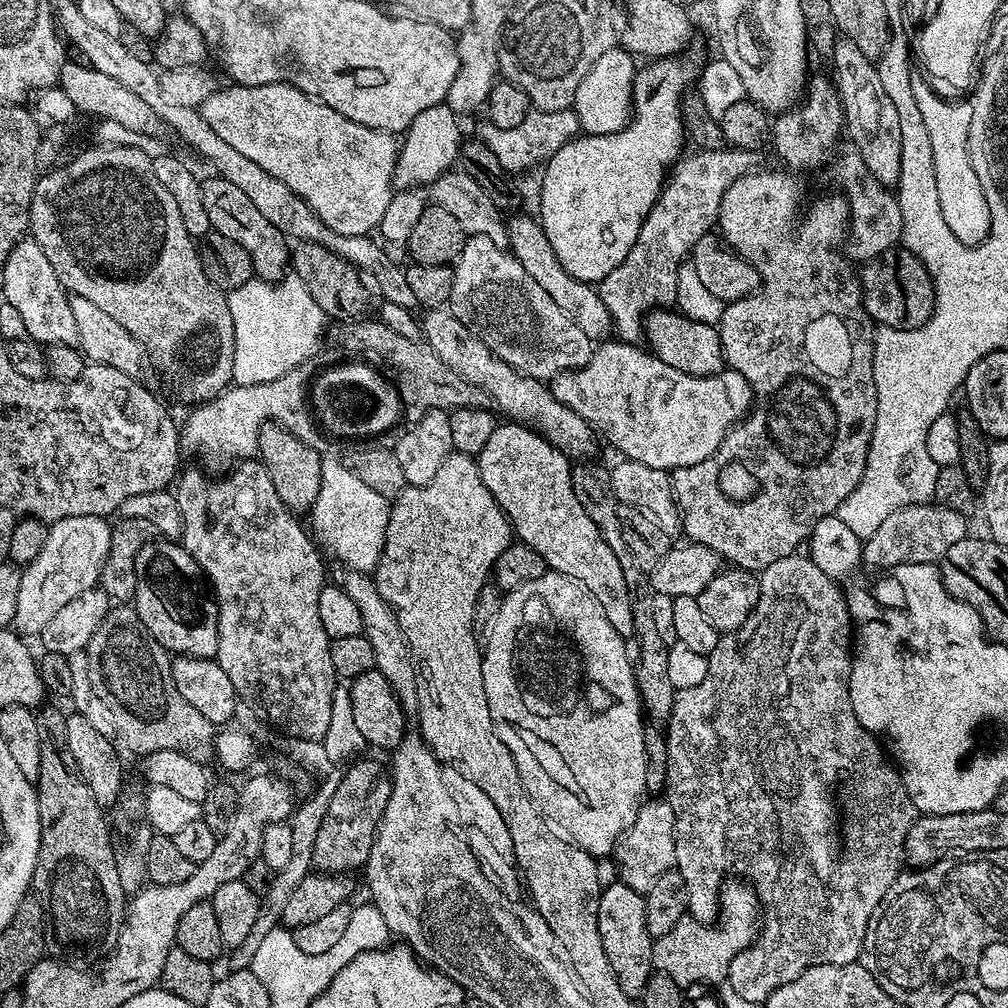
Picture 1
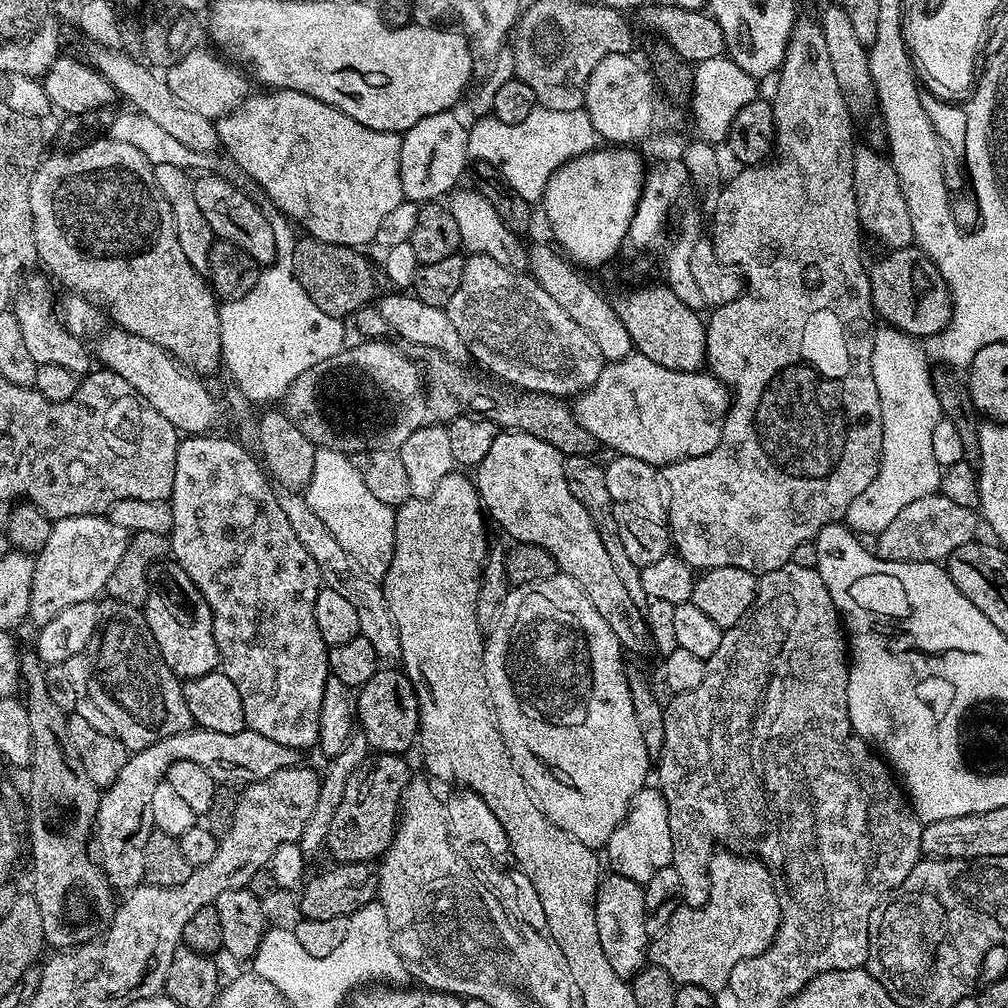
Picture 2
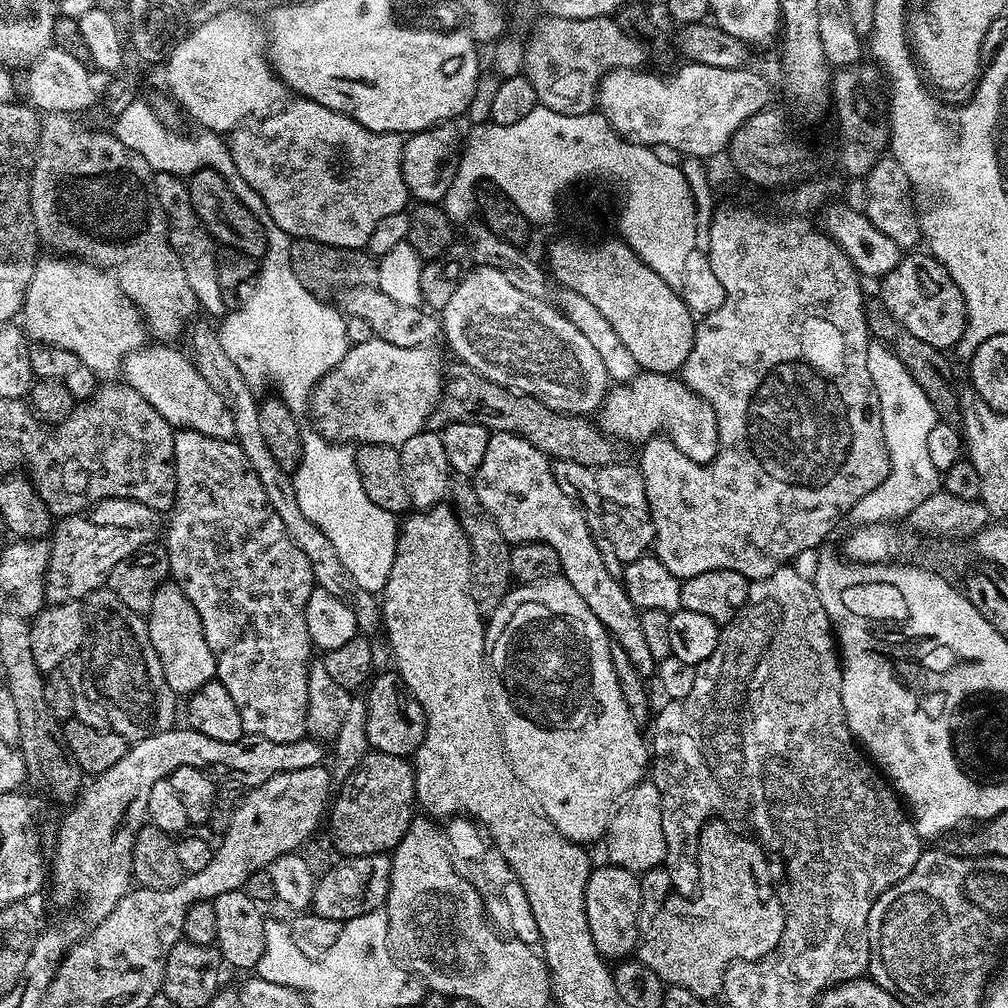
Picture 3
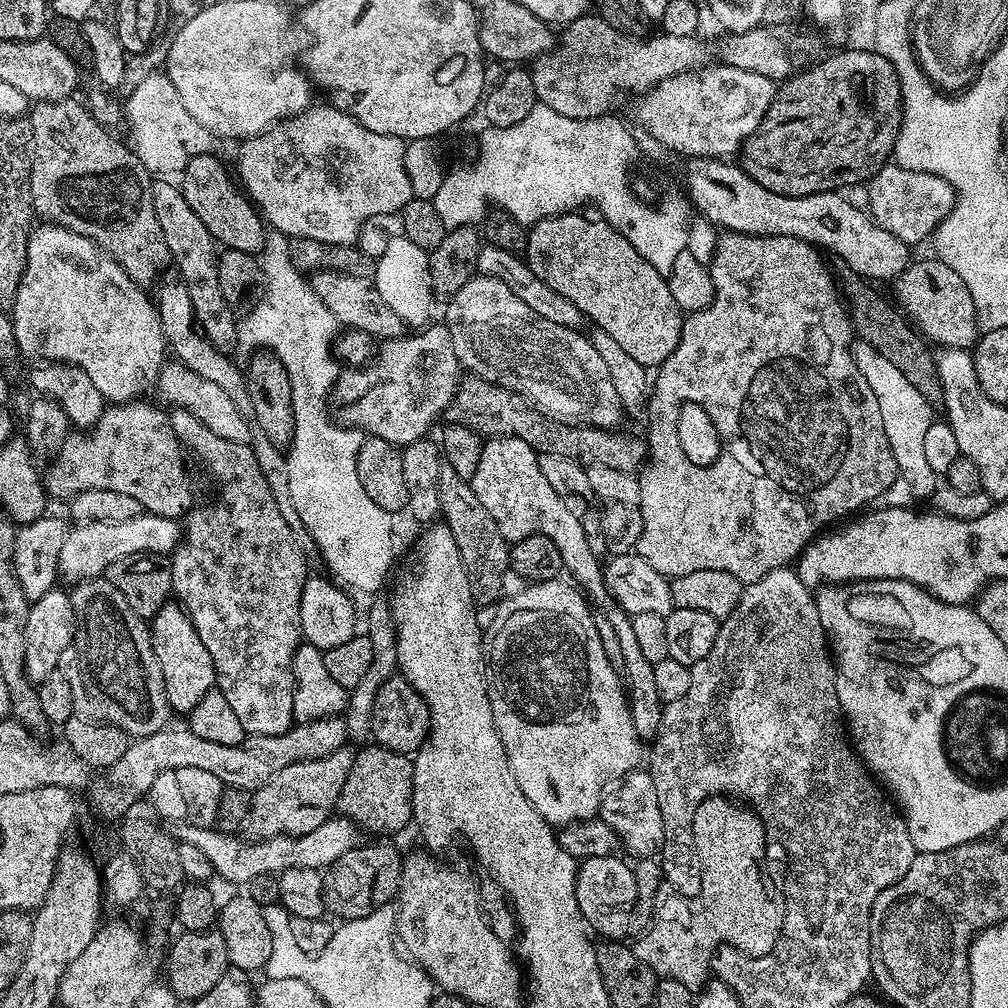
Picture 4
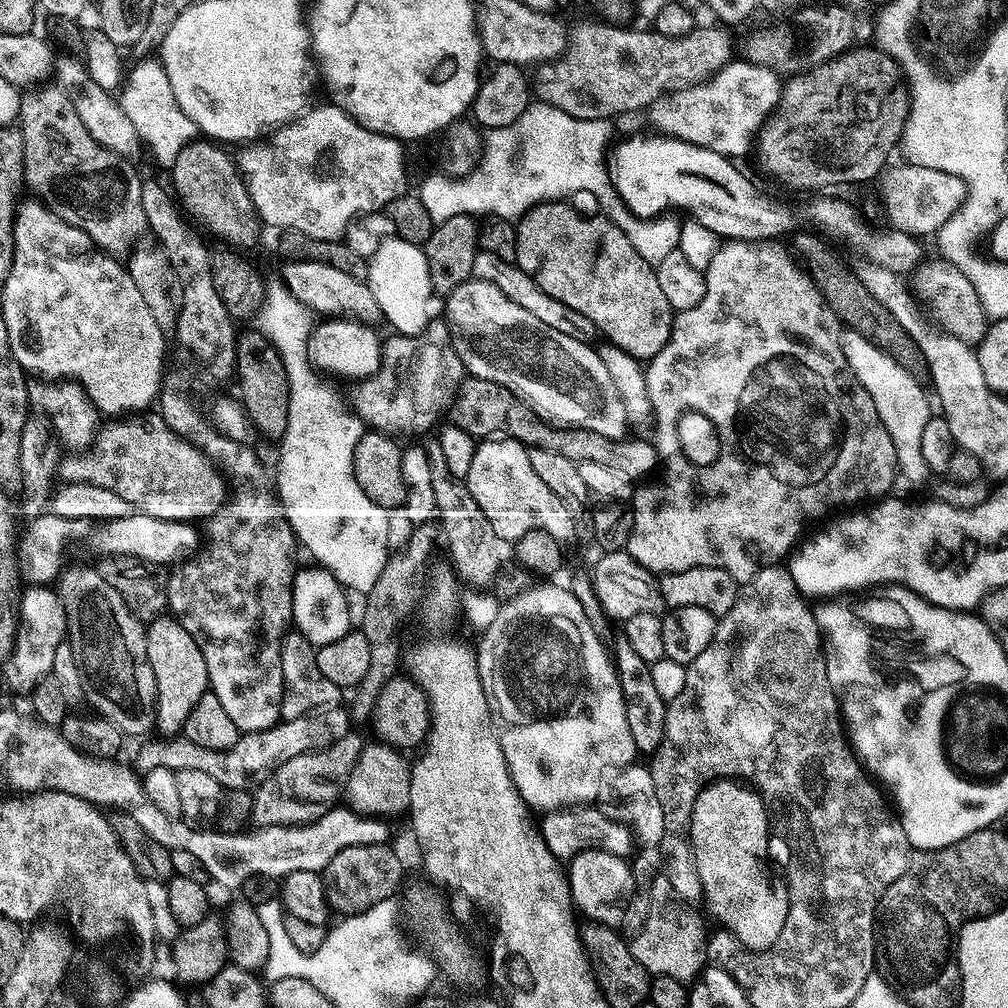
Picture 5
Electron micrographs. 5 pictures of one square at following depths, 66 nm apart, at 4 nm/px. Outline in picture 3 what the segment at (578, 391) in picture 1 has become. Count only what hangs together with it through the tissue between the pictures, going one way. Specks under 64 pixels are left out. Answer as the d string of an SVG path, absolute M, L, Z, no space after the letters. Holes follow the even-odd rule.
M641 371L627 383L617 383L605 396L604 403L600 406L598 426L607 436L620 442L625 440L628 444L636 444L635 446L647 444L653 436L663 430L668 439L674 442L678 451L699 464L708 464L716 457L716 450L720 448L718 422L710 402L706 402L696 392L689 390L683 379L673 378L666 372Z

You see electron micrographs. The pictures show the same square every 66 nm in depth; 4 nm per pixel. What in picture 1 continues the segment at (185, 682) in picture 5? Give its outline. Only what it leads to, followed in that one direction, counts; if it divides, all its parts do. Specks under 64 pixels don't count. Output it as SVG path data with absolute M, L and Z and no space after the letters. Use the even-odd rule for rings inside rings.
M152 538L138 550L136 559L136 595L134 607L148 633L169 653L197 656L200 660L215 657L218 650L218 606L183 543L167 538Z

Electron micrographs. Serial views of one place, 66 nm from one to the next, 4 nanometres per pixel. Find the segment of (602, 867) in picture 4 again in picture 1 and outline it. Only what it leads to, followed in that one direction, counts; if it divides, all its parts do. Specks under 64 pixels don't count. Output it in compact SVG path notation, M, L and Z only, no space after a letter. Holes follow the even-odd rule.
M613 882L600 893L598 902L598 934L602 934L602 950L606 950L606 958L618 978L618 986L627 996L633 998L643 997L646 982L654 971L652 965L652 945L654 937L646 930L646 910L644 909L644 896L641 893L630 890L622 883Z

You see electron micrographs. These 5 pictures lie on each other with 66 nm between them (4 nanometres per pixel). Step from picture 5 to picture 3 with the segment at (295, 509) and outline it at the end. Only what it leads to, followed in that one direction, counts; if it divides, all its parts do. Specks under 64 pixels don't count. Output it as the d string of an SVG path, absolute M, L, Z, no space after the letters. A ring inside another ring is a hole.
M267 210L259 213L260 223L264 225L264 237L266 237L266 250L258 260L258 275L256 280L256 292L248 296L248 301L241 308L236 308L227 313L219 321L218 333L222 349L226 350L227 357L236 362L244 371L245 378L251 383L253 389L260 387L269 380L274 387L280 388L279 395L284 398L297 396L301 402L309 399L312 387L329 372L348 352L350 339L348 340L349 321L342 315L339 307L331 308L331 303L318 299L294 274L290 266L290 246L293 237L282 230L270 218ZM314 430L305 431L302 435L302 454L300 463L292 476L294 494L302 514L330 538L342 566L362 586L362 590L373 594L383 593L390 566L394 566L396 557L396 537L398 520L393 513L382 510L366 498L362 482L356 469L356 453L349 445L335 444Z

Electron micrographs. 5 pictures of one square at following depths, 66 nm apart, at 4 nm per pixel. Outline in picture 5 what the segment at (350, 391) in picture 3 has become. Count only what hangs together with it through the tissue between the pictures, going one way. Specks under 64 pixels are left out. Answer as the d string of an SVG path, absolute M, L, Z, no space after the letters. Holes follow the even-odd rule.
M399 334L389 337L383 345L383 361L379 371L363 385L362 419L369 429L385 434L424 432L431 424L439 425L445 419L444 411L447 408L449 411L461 394L466 380L461 353L436 340L417 342L413 336Z

